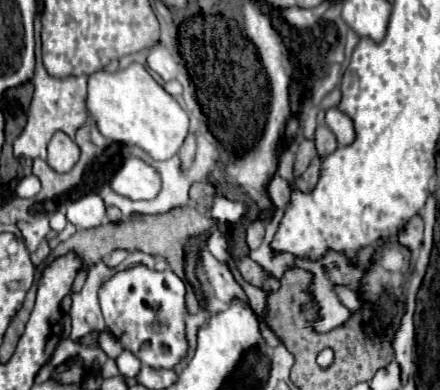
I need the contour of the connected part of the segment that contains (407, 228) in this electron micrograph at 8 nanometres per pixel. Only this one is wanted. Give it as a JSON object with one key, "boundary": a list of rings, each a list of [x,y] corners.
{"boundary":[[[420,215],[412,217],[412,221],[408,221],[408,225],[404,225],[404,229],[398,233],[398,241],[408,247],[410,251],[416,251],[422,243],[422,231],[424,231],[424,221]]]}

